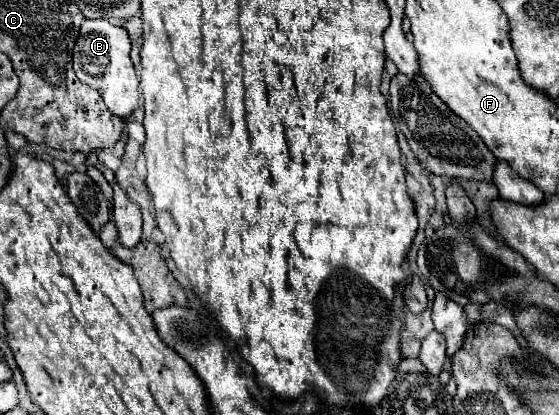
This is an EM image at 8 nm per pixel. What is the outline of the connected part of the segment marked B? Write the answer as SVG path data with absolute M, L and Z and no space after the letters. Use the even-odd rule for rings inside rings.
M85 19L73 47L73 69L77 79L97 89L105 105L119 117L127 117L139 107L139 79L129 59L129 51L131 39L127 31L105 19Z

